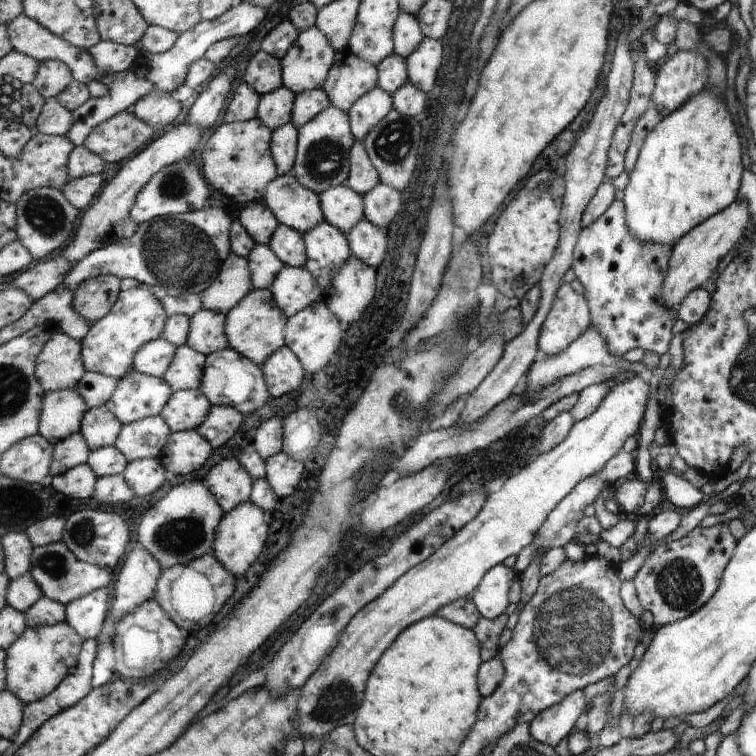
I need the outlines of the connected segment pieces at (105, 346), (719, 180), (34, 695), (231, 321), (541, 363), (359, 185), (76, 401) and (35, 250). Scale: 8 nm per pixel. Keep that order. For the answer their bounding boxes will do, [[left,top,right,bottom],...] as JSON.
[[83,288,170,379],[623,89,744,246],[8,623,85,704],[225,289,288,367],[523,328,620,395],[345,141,380,196],[41,388,89,445],[16,187,80,260]]

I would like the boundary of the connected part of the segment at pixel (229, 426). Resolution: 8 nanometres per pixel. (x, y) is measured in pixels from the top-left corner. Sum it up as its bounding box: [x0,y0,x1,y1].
[197,405,242,449]

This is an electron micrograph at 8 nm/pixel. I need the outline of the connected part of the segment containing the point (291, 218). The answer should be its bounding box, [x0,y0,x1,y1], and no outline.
[264,175,324,233]

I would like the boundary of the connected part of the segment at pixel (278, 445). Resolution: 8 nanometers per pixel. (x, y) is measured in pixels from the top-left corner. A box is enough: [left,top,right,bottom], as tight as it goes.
[251,417,284,459]

